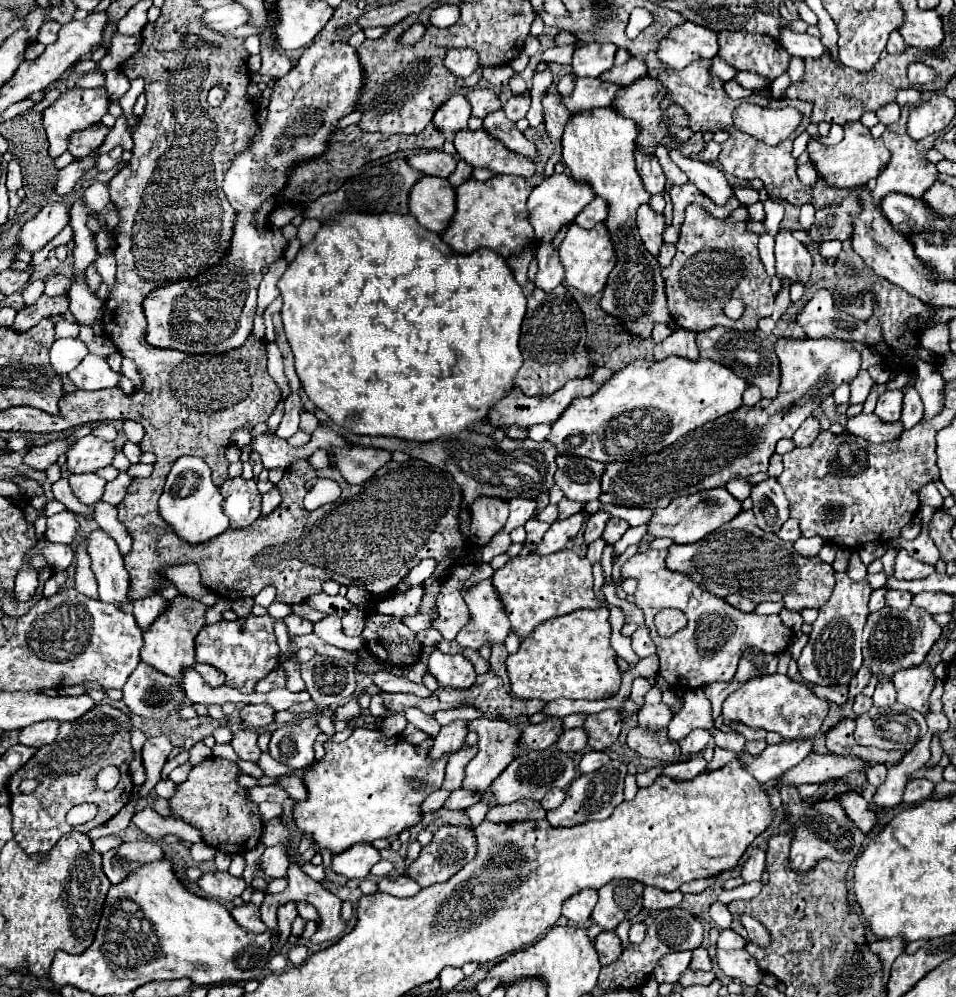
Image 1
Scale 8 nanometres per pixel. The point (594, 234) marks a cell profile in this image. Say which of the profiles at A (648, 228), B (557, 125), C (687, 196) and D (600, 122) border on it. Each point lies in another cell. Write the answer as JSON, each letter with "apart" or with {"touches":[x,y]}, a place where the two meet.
{"A":"apart","B":"apart","C":"apart","D":{"touches":[614,253]}}

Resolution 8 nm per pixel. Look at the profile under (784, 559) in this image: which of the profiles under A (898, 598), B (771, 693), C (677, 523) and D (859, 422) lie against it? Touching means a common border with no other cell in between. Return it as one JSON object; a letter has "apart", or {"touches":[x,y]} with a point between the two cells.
{"A":"apart","B":"apart","C":{"touches":[710,532]},"D":"apart"}

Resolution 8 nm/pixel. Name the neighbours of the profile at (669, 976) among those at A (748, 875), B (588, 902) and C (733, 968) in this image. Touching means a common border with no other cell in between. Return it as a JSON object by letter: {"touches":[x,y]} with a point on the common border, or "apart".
{"A":"apart","B":"apart","C":"apart"}

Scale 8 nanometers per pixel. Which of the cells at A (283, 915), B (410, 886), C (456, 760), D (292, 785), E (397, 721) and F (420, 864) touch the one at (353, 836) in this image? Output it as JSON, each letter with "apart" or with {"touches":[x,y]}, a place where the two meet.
{"A":"apart","B":"apart","C":{"touches":[444,771]},"D":{"touches":[305,790]},"E":{"touches":[388,737]},"F":"apart"}

